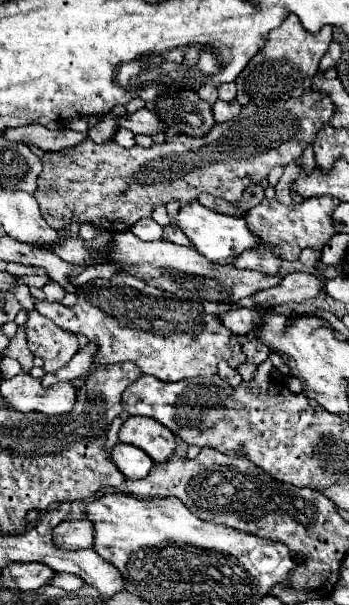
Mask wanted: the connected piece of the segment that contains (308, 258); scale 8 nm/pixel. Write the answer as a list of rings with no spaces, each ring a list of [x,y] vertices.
[[[307,248],[307,250],[303,250],[303,254],[299,254],[299,262],[301,262],[303,266],[309,266],[309,268],[313,268],[319,258],[321,258],[321,250],[311,250],[311,248]]]

